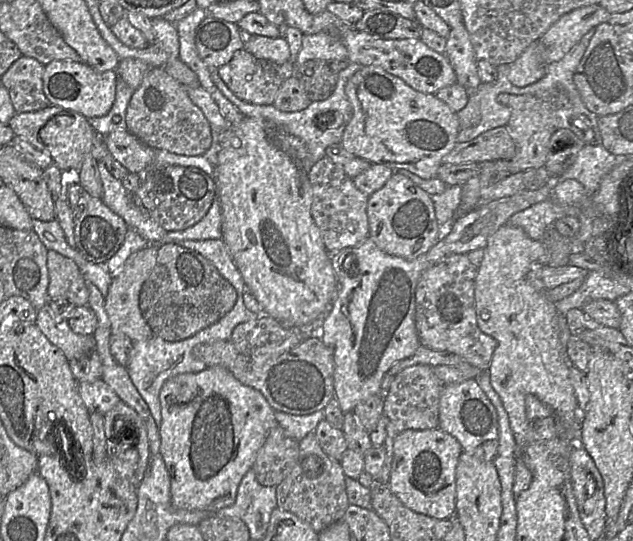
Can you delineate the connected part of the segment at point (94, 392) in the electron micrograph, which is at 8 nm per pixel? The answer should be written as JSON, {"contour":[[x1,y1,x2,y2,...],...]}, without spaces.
{"contour":[[102,379,81,382,78,384,78,391,90,413,105,415,122,402]]}

